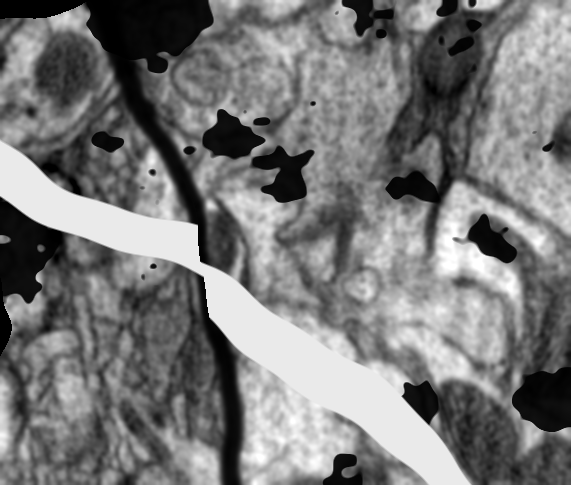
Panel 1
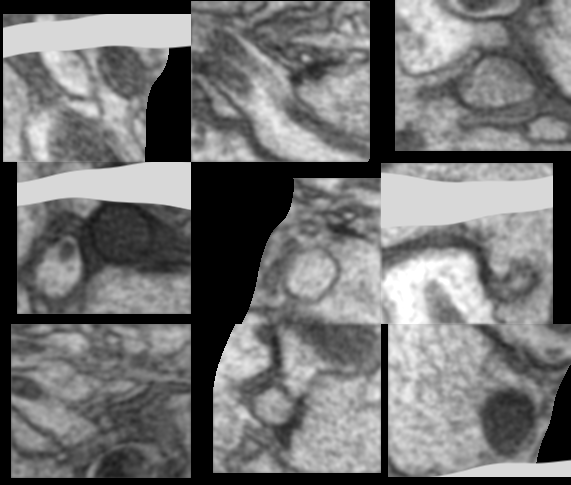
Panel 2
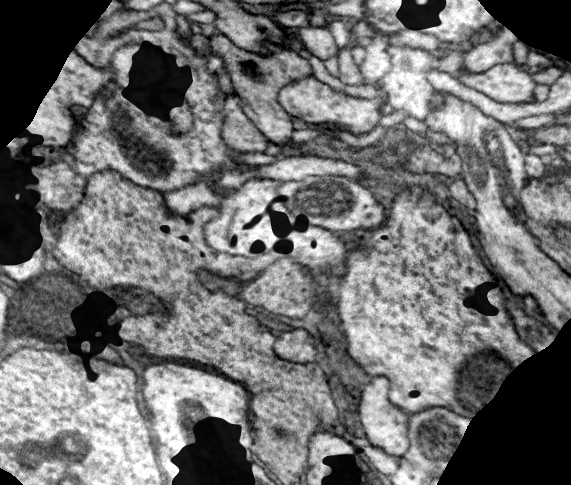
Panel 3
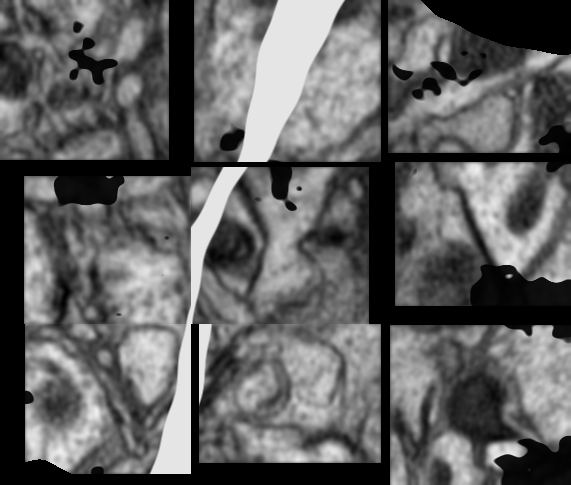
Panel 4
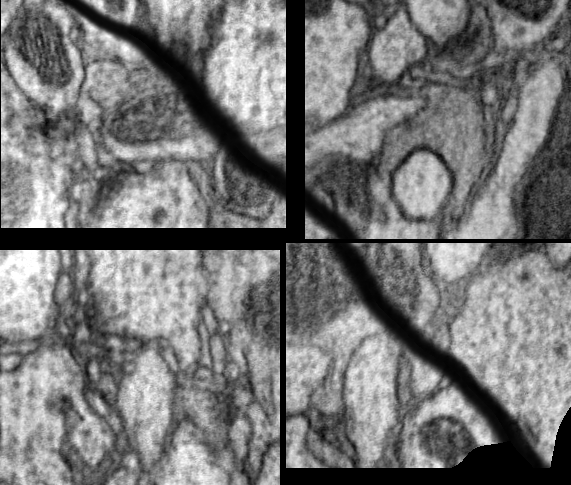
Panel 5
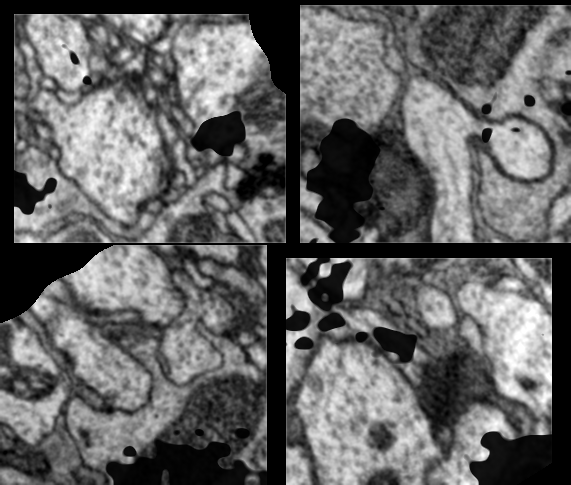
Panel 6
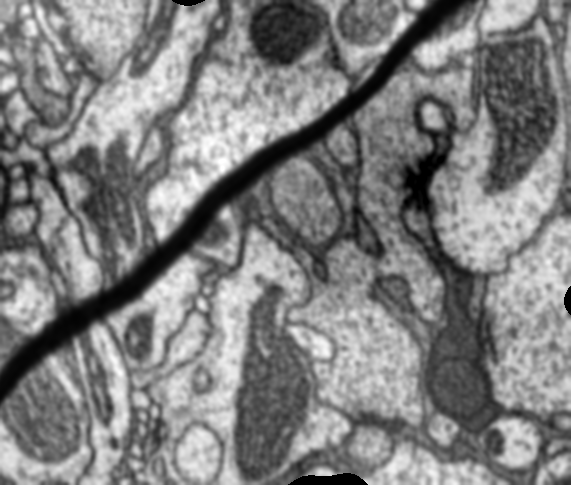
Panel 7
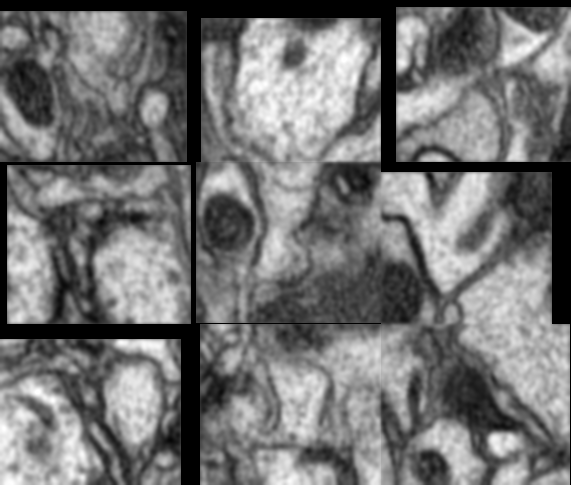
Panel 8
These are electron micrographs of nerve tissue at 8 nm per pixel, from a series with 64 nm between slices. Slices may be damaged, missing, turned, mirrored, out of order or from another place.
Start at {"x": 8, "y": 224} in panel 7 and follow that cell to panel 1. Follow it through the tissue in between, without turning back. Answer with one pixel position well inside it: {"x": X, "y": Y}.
{"x": 51, "y": 343}

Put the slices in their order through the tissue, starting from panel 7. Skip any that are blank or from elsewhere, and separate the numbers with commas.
7, 2, 3, 1, 4, 8, 6, 5

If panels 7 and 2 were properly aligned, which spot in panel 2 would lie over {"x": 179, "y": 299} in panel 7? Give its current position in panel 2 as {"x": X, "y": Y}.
{"x": 57, "y": 431}

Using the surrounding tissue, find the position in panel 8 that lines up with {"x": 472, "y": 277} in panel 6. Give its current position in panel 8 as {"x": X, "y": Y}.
{"x": 108, "y": 116}

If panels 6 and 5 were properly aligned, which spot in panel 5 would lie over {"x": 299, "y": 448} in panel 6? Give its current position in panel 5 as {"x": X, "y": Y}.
{"x": 367, "y": 72}

